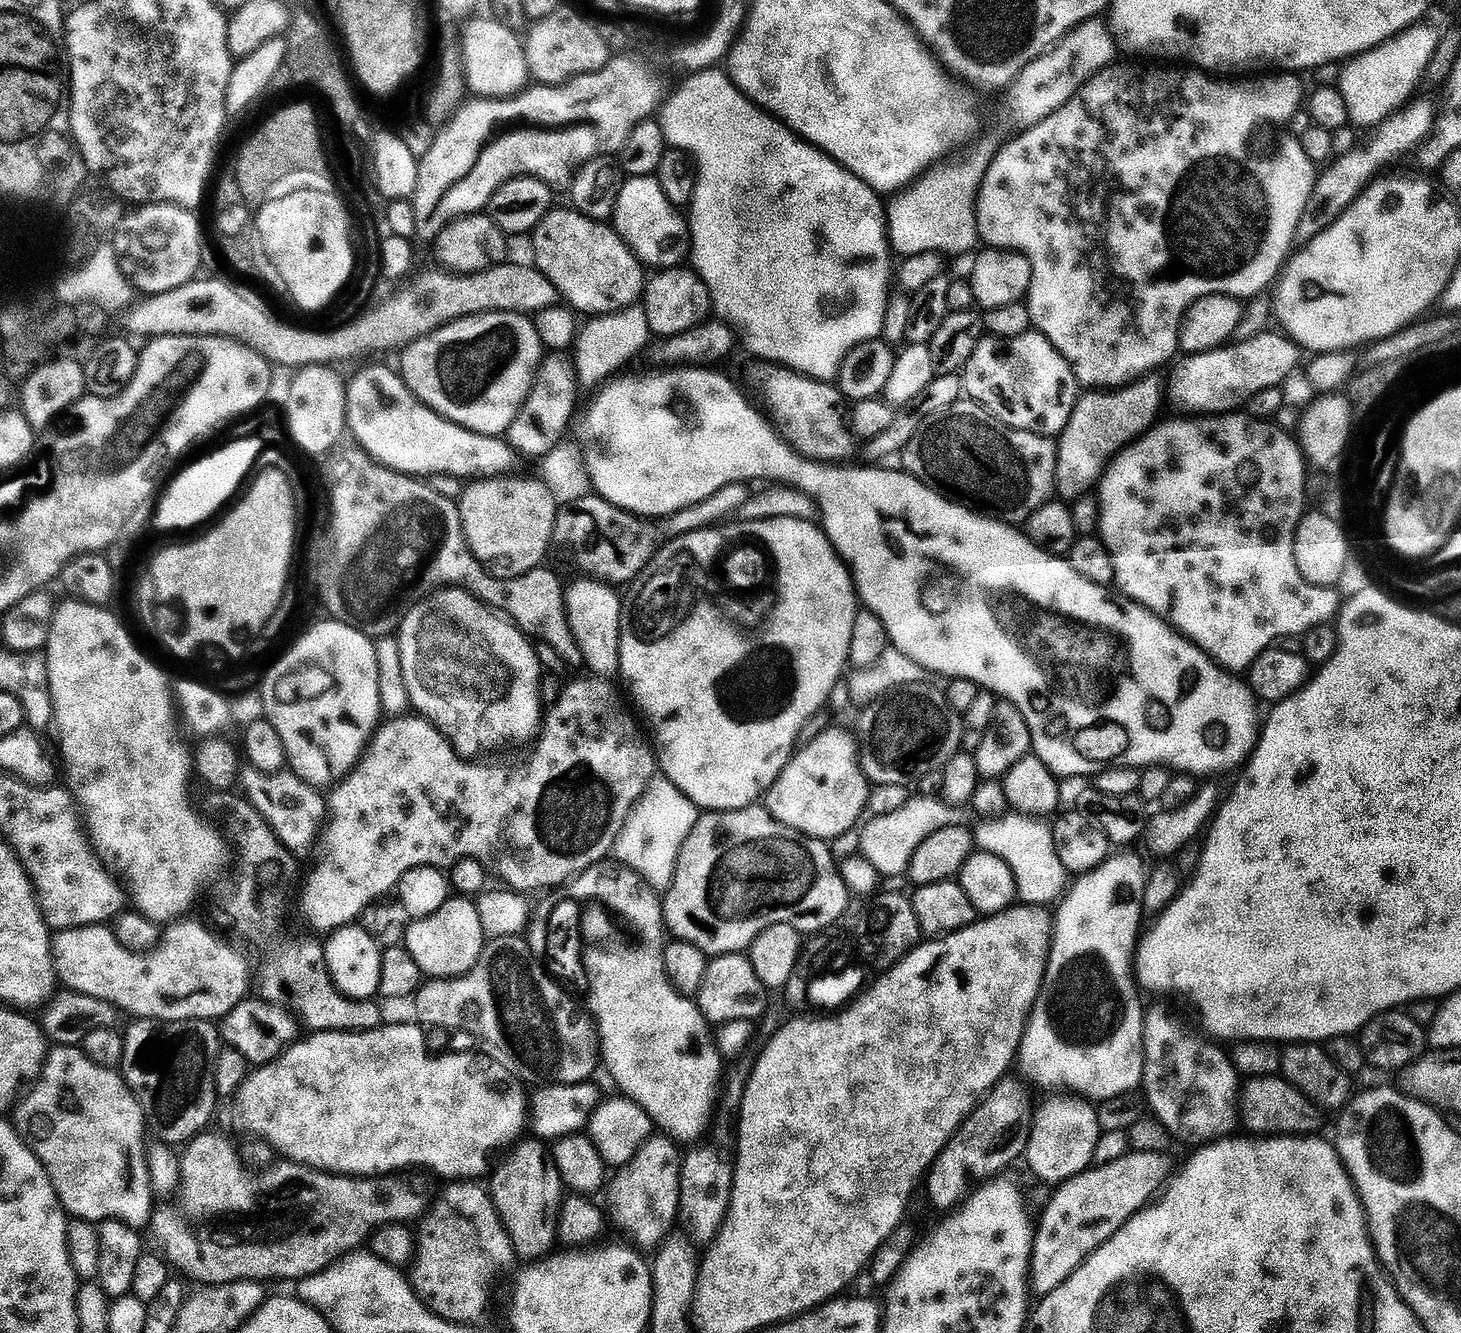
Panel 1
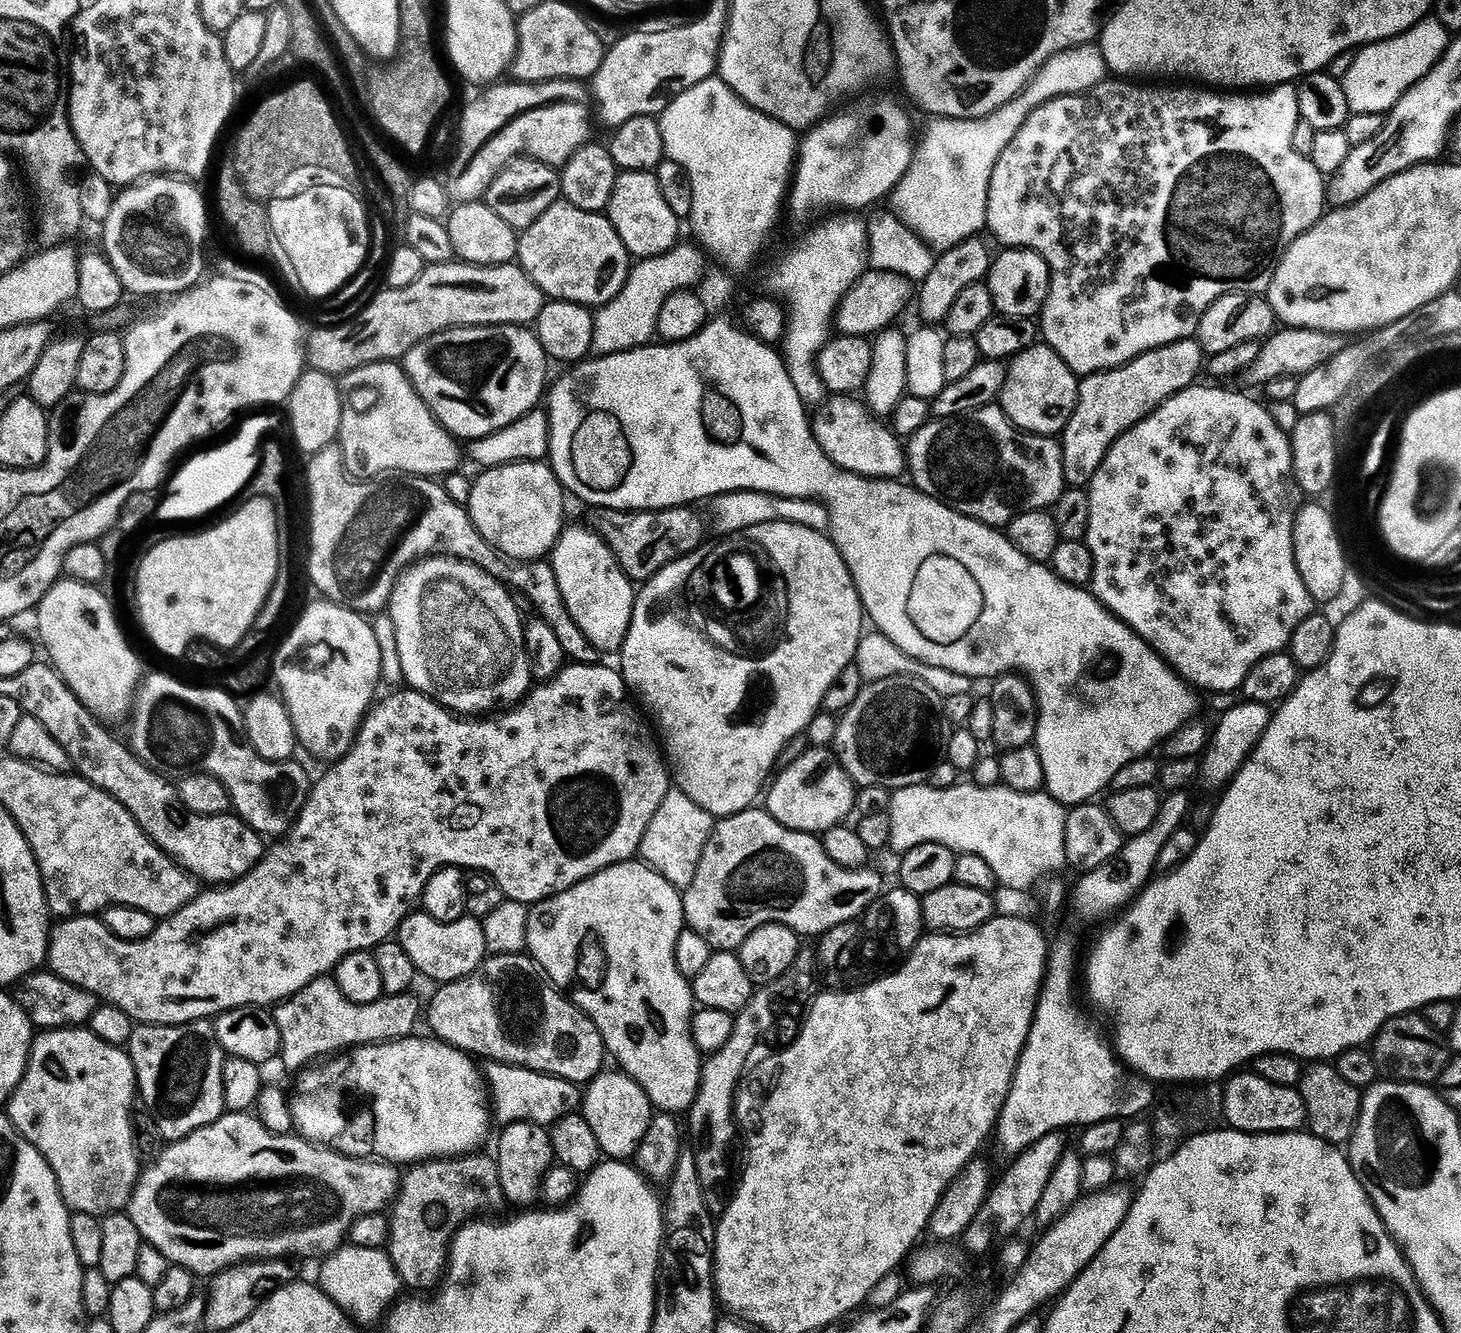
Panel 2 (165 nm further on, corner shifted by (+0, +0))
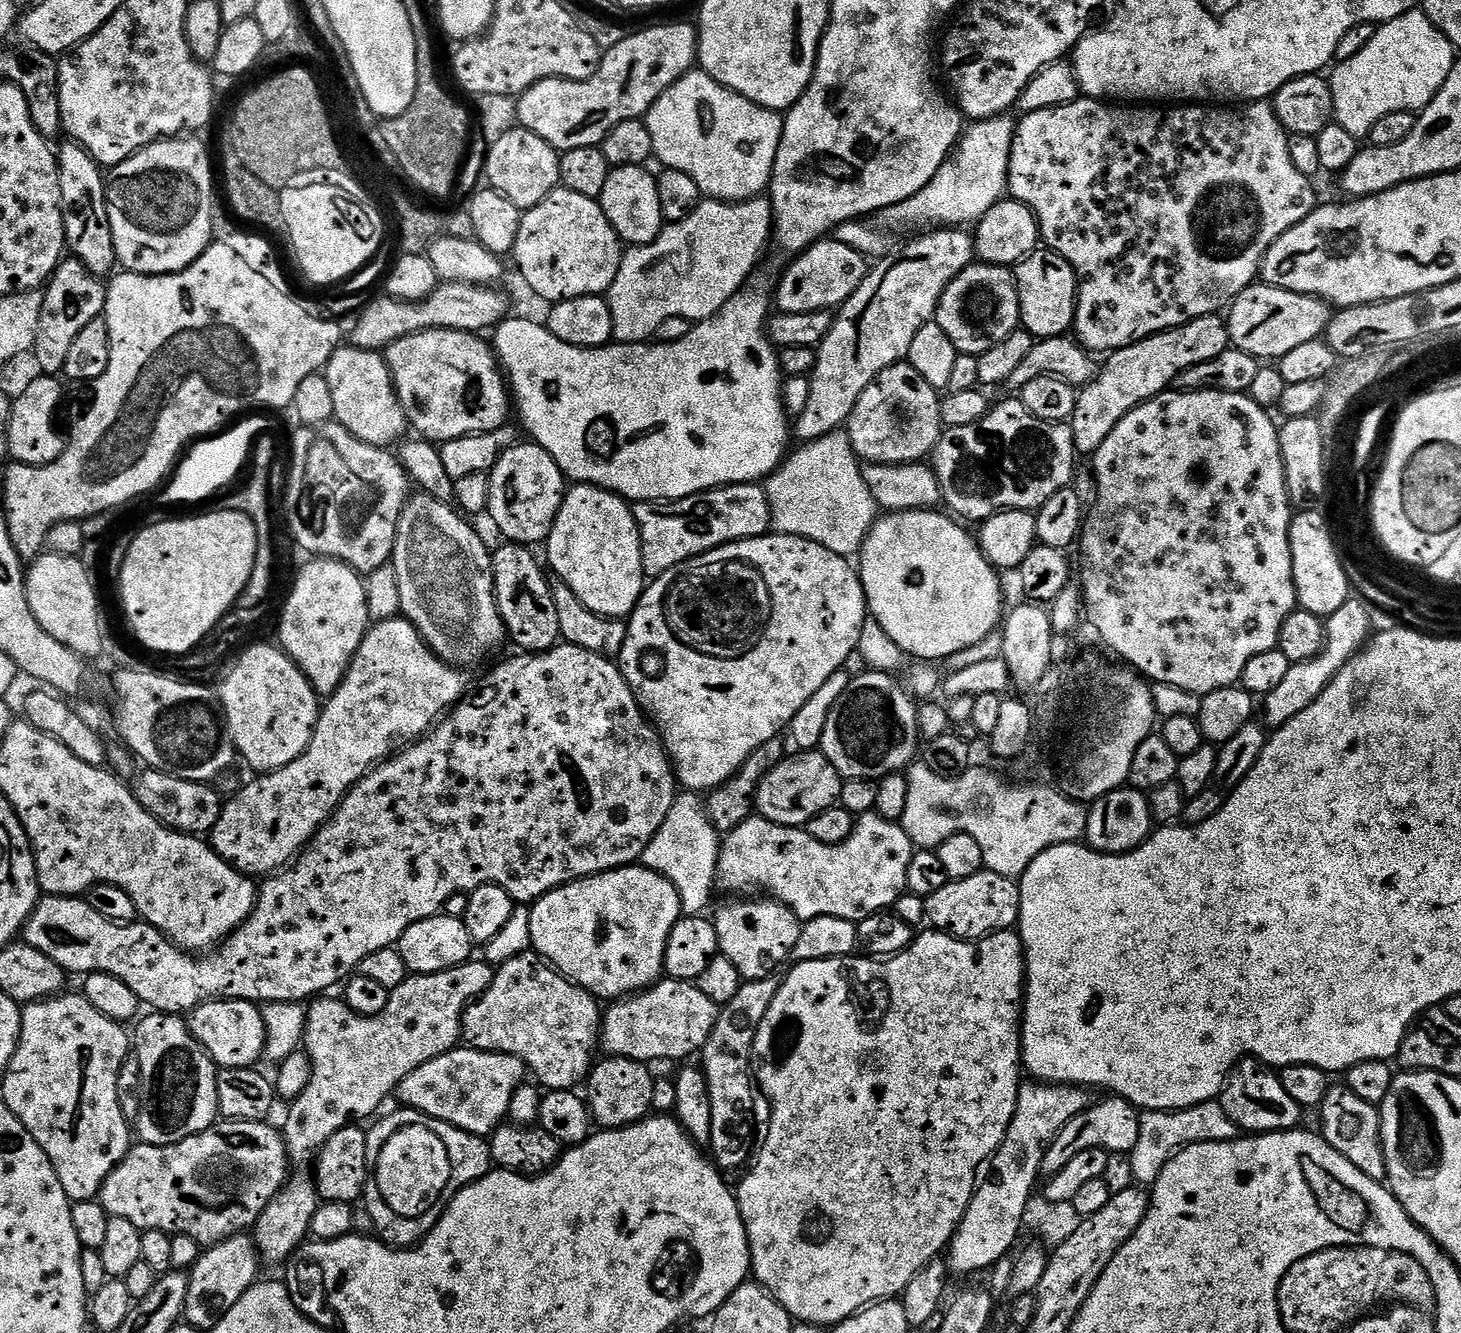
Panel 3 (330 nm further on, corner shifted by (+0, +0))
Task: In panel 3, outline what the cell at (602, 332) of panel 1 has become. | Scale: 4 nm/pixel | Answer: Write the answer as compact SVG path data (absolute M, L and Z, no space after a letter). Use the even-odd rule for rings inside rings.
M711 198L701 199L697 208L681 220L665 223L663 230L649 244L629 247L620 257L618 274L608 287L606 301L613 316L612 335L621 344L643 344L656 335L658 326L666 318L686 318L693 322L715 316L734 294L753 279L756 264L748 256L760 256L770 244L770 225L773 223L772 201L757 198L747 202L725 202Z

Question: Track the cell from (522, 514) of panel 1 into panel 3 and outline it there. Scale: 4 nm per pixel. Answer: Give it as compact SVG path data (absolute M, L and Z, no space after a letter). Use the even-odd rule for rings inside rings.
M535 442L516 444L504 449L488 476L487 518L496 523L505 541L525 546L543 545L564 501L566 477L554 458Z

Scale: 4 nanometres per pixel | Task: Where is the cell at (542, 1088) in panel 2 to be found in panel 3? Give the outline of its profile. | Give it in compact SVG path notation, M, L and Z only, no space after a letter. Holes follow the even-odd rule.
M457 1046L406 1074L394 1096L405 1108L413 1108L430 1118L488 1138L508 1120L510 1102L525 1080L526 1069L518 1058Z

